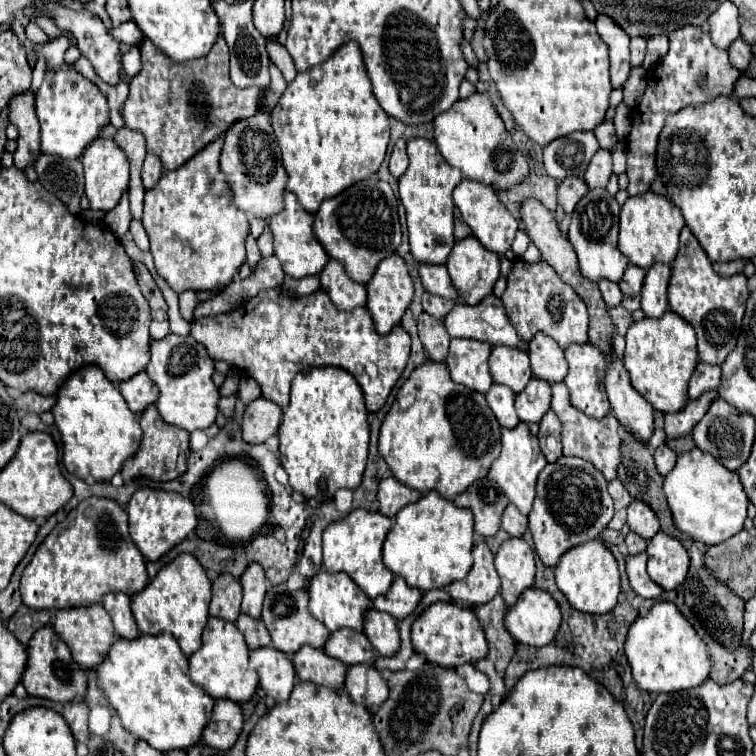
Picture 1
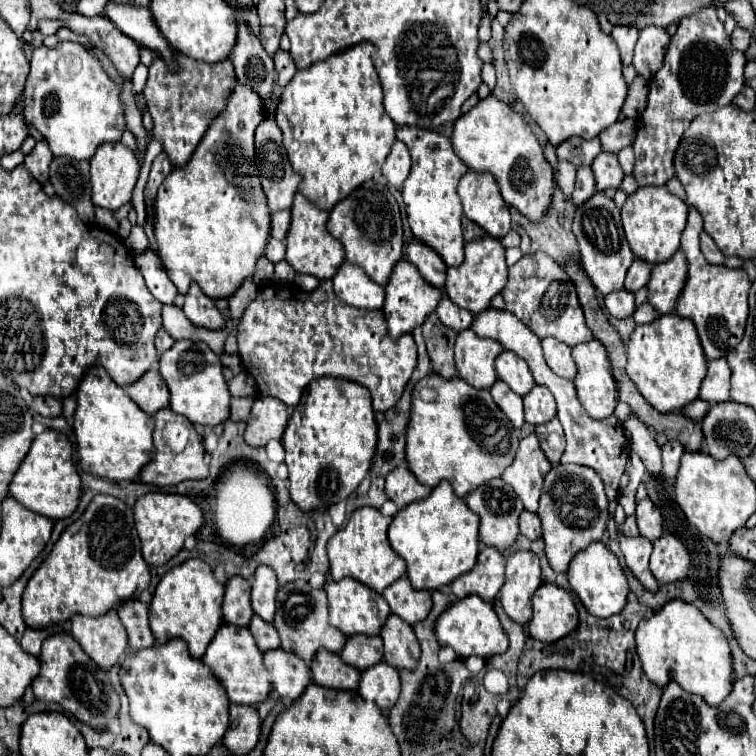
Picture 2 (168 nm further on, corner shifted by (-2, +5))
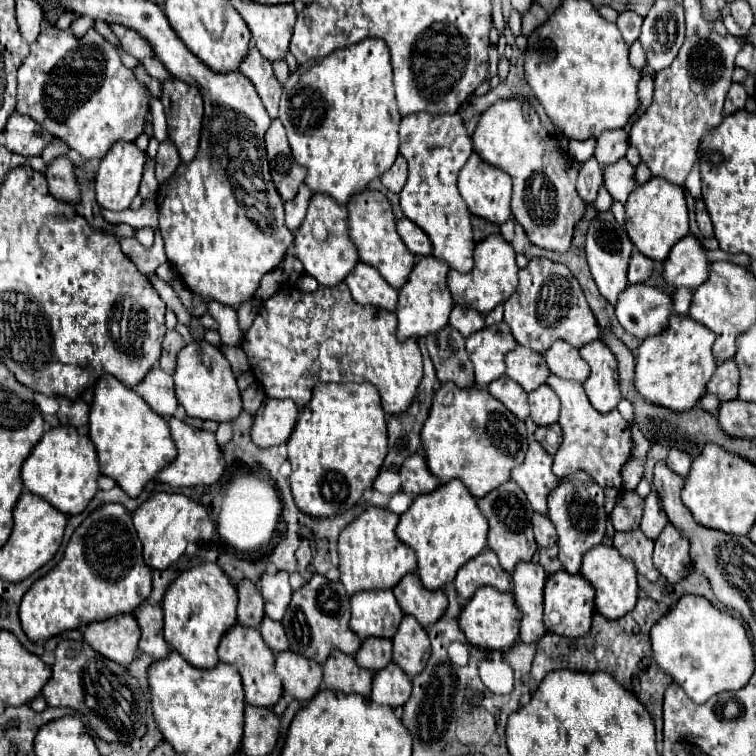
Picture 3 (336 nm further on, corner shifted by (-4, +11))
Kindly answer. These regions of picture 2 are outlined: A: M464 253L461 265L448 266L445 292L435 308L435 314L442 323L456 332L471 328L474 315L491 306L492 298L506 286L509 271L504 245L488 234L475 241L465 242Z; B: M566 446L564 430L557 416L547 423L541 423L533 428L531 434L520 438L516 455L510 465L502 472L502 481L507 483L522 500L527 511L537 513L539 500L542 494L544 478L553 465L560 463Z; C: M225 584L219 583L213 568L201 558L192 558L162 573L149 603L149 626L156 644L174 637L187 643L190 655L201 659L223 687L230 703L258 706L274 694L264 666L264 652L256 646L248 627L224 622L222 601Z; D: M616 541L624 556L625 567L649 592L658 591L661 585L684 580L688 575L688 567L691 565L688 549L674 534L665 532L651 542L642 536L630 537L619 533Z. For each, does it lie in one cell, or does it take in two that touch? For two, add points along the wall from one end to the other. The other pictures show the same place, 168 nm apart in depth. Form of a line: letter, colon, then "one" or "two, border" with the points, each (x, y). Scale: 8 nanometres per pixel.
A: two, border (444, 294), (447, 294), (459, 306), (474, 314)
B: two, border (533, 430), (541, 450), (552, 465)
C: two, border (223, 621), (210, 639), (201, 658)
D: two, border (653, 542), (648, 561), (649, 570), (662, 584)

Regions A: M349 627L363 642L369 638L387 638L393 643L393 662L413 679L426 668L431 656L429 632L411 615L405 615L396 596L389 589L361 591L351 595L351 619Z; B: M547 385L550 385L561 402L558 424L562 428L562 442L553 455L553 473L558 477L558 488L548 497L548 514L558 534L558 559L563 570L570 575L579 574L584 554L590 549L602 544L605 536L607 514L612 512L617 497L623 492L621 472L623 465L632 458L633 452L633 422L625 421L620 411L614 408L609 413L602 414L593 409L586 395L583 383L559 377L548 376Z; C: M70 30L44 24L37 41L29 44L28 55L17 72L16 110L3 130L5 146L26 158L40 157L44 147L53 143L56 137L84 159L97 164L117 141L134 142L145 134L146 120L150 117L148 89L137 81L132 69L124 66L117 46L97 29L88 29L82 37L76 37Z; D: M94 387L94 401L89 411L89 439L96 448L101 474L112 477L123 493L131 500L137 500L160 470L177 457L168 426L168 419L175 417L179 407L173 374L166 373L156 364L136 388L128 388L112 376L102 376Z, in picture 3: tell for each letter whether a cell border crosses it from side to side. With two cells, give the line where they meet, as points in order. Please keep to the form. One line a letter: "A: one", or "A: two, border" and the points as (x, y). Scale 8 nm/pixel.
A: two, border (405, 615), (399, 622), (397, 631), (392, 639)
B: two, border (559, 480), (577, 471), (588, 475), (603, 491), (603, 508), (606, 514)
C: two, border (15, 112), (30, 116), (54, 137)
D: two, border (134, 388), (133, 390), (155, 412), (167, 419)

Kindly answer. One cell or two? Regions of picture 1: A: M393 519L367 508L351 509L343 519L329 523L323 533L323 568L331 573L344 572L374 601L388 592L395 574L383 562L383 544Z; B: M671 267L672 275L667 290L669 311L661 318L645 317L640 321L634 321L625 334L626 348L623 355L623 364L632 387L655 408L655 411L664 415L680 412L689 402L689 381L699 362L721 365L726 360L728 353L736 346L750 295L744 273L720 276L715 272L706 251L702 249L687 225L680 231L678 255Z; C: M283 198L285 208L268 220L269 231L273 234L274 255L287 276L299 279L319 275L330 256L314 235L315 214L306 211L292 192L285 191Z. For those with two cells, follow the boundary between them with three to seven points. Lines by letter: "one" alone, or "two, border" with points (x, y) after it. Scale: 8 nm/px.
A: one
B: two, border (669, 311), (673, 311), (691, 325), (695, 334), (697, 358), (699, 361)
C: one

